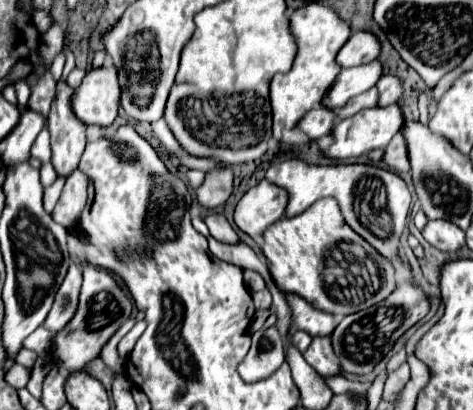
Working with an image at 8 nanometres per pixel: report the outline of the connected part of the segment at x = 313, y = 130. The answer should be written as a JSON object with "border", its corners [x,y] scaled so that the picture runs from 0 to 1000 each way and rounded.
{"border":[[[681,259],[681,263],[668,263],[668,268],[651,273],[651,283],[643,283],[643,293],[630,302],[630,312],[647,332],[655,332],[660,341],[668,341],[668,337],[677,337],[685,327],[698,327],[702,312],[706,312],[706,302],[710,302],[710,293],[715,293],[710,273],[698,268],[698,263],[689,263],[689,259]]]}

